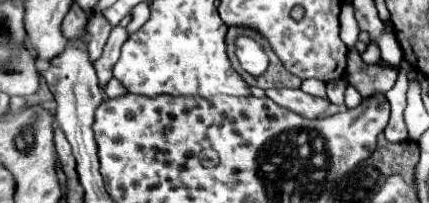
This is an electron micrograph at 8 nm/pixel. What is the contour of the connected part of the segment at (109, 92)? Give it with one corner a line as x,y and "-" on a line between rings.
111,78
111,80
105,84
103,92
105,92
105,96
107,96
107,98
121,96
121,94
127,94
127,90
125,90
125,88
119,84
119,80
115,80
115,78

